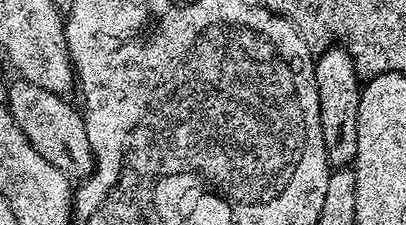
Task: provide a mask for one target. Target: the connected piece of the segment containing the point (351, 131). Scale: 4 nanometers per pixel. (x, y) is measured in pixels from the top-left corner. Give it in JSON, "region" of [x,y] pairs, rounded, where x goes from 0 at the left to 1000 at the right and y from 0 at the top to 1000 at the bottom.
{"region":[[[813,218],[783,240],[771,320],[786,413],[786,502],[796,556],[796,644],[805,662],[805,716],[813,747],[857,747],[877,707],[884,662],[884,449],[892,356],[869,298],[869,262],[840,218]]]}

